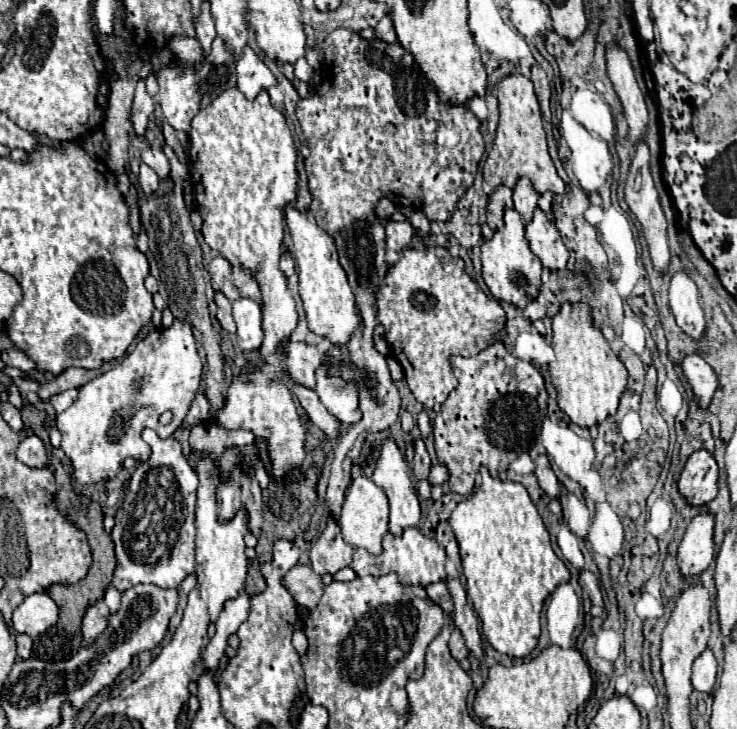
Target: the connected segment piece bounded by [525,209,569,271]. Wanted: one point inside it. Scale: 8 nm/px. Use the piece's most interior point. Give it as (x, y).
(545, 241)

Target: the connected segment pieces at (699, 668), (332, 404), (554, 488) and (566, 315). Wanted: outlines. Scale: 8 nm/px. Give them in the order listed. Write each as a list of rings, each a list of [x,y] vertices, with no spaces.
[[[705,649],[703,655],[699,655],[699,659],[695,659],[693,663],[693,675],[691,675],[693,689],[701,693],[711,693],[715,685],[715,677],[717,677],[717,661],[713,653]]]
[[[319,367],[315,391],[321,403],[327,407],[327,411],[341,423],[355,425],[361,419],[357,389],[341,379],[327,377],[327,367]]]
[[[539,455],[535,459],[535,475],[537,475],[537,481],[539,481],[541,489],[547,495],[551,495],[551,497],[559,495],[559,491],[561,491],[559,489],[559,481],[557,481],[557,477],[555,477],[551,465],[549,465],[549,459],[545,455]]]
[[[561,305],[559,313],[553,317],[551,327],[551,347],[555,351],[555,359],[549,363],[549,375],[557,391],[557,405],[571,417],[575,425],[591,429],[603,423],[609,415],[615,415],[619,397],[627,383],[627,369],[609,349],[601,331],[591,327],[585,305]]]

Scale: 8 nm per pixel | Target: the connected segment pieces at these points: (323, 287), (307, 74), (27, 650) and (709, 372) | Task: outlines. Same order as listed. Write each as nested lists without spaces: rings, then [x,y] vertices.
[[[295,207],[285,209],[285,221],[295,245],[295,261],[299,275],[299,295],[303,301],[303,309],[307,313],[309,329],[315,335],[321,335],[331,341],[331,345],[345,347],[351,335],[359,327],[359,317],[355,309],[355,297],[347,283],[347,275],[339,265],[337,251],[333,239],[323,233],[311,213],[301,213]]]
[[[299,59],[299,63],[295,63],[295,77],[309,83],[311,77],[313,77],[313,69],[311,65],[305,61],[305,59]]]
[[[19,633],[17,635],[17,653],[21,659],[27,659],[31,655],[31,647],[33,647],[33,639],[29,635]]]
[[[701,355],[685,357],[681,367],[683,367],[683,375],[685,375],[691,391],[695,393],[699,409],[703,409],[703,411],[709,409],[709,403],[711,403],[713,393],[717,389],[715,371],[705,363],[705,359]]]

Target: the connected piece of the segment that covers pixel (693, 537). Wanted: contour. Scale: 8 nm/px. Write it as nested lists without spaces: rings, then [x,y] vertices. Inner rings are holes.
[[[697,515],[687,527],[677,553],[677,565],[683,577],[701,575],[713,561],[713,525],[711,515]]]

